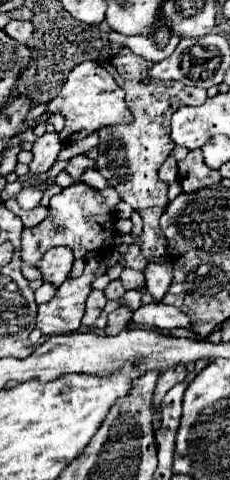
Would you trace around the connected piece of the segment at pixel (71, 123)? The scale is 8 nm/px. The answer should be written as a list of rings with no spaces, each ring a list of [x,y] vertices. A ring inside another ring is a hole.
[[[82,62],[68,74],[68,80],[66,80],[62,92],[54,100],[48,102],[48,112],[58,112],[66,118],[66,126],[60,132],[62,142],[82,140],[82,138],[90,136],[92,132],[98,132],[100,128],[132,122],[132,114],[124,104],[122,88],[96,62]]]

